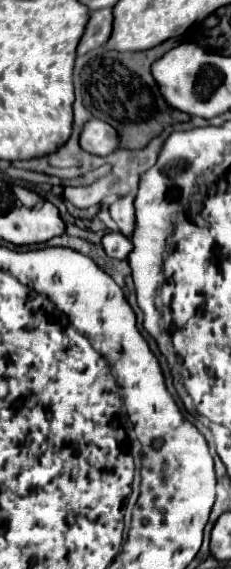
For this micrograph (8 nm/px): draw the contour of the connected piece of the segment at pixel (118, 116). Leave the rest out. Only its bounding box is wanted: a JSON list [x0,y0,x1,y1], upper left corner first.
[81,40,175,150]

